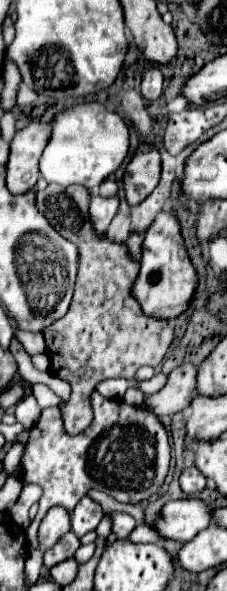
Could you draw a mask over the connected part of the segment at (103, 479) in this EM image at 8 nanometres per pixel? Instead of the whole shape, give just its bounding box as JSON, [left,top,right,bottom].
[21,392,169,548]

